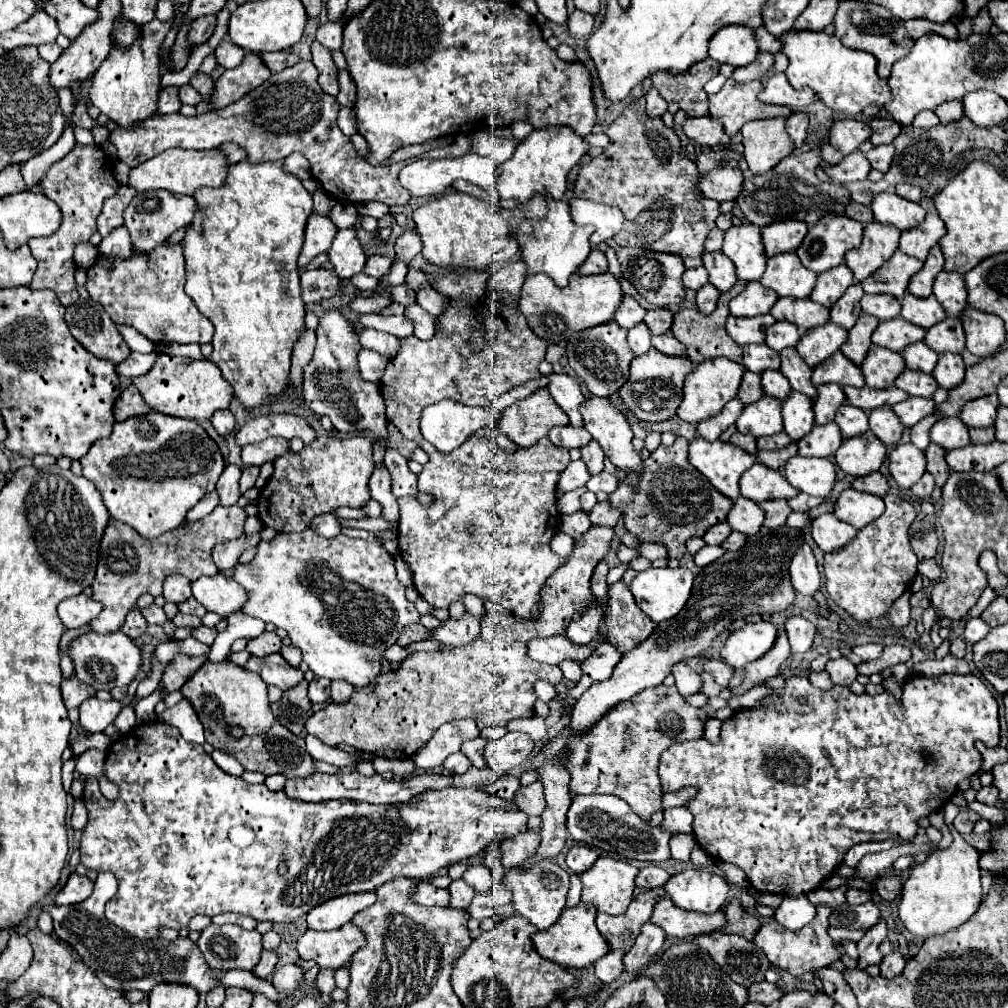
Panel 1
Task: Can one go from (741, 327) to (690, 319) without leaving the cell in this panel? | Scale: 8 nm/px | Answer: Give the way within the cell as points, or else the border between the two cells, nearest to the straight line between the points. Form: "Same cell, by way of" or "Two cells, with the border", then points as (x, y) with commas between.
Two cells, with the border (730, 315), (725, 325), (726, 332), (728, 332), (730, 338), (736, 344), (743, 347)

